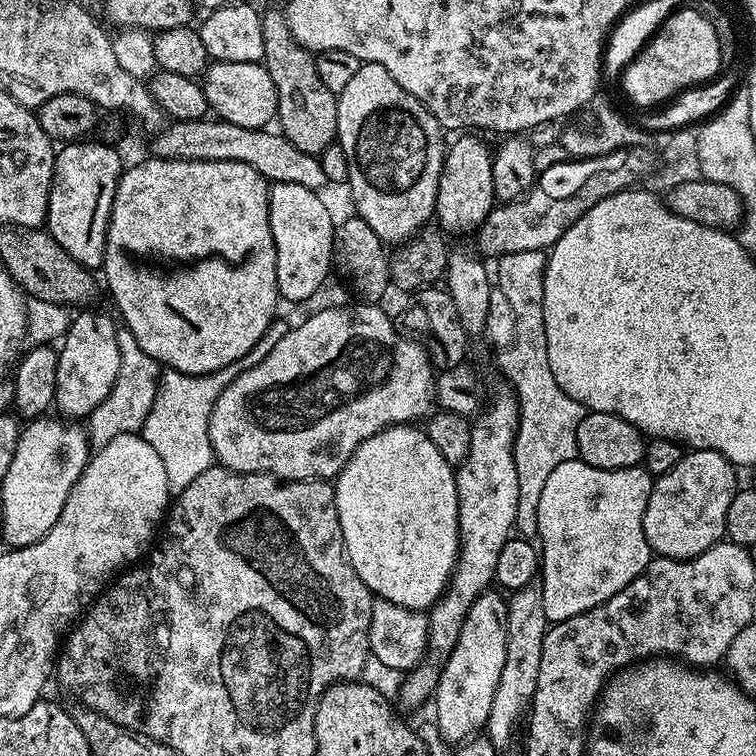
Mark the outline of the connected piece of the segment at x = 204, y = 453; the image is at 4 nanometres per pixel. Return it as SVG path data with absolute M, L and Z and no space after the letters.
M273 319L266 334L262 334L254 350L250 350L250 354L222 370L205 376L191 376L171 370L161 371L158 390L154 394L154 406L150 414L146 414L142 435L146 442L150 442L150 446L154 446L158 458L162 458L162 466L166 466L169 493L175 494L186 490L186 486L190 486L190 482L194 482L198 474L206 474L206 470L213 467L214 457L210 446L208 419L214 410L214 402L218 402L218 394L222 394L227 384L234 382L234 378L238 378L240 372L258 366L258 362L262 362L262 358L266 358L266 354L270 354L270 350L274 350L276 343L288 333L289 321L280 319Z

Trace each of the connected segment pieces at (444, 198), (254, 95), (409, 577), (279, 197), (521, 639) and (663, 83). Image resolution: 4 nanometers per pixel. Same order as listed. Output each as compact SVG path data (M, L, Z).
M460 134L456 141L447 145L444 165L438 182L438 198L434 220L445 233L476 230L497 203L492 169L493 149L480 134Z
M222 62L209 63L202 73L202 87L208 99L209 109L219 119L234 122L234 126L267 129L276 120L278 94L274 90L274 78L270 78L263 63Z
M394 424L390 428L382 429L378 434L366 438L361 442L351 458L346 462L339 476L335 477L336 509L338 510L338 522L342 526L342 538L344 549L348 552L348 561L352 568L362 578L362 582L372 591L373 597L381 600L389 600L403 608L409 608L415 612L424 612L431 609L432 605L440 599L448 581L452 578L452 571L456 569L456 560L460 556L460 526L458 524L458 490L456 489L456 473L453 465L438 454L434 442L430 442L427 431L416 429L412 424Z
M294 182L272 184L268 189L268 217L270 234L276 251L276 290L288 300L308 300L324 284L328 271L334 268L334 245L337 225L332 224L332 212L324 205L319 191L298 186Z
M538 582L511 593L507 601L506 663L502 666L502 678L498 678L498 690L494 690L494 702L490 705L490 718L486 725L486 734L498 750L504 750L511 742L516 727L519 724L521 727L531 709L534 690L538 686L538 666L542 666L542 642L550 627L546 609L542 607L542 586Z
M681 6L664 20L652 39L629 62L622 73L622 81L625 94L638 107L648 110L671 101L688 88L714 81L721 72L716 27L698 10Z

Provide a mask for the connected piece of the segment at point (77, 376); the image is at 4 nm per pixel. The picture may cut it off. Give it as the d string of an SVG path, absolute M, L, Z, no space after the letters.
M80 310L71 317L67 335L58 348L58 382L55 407L64 418L87 418L110 394L114 378L118 378L120 351L118 350L118 324L104 312Z

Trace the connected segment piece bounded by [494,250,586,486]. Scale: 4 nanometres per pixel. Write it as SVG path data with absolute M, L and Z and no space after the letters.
M524 250L499 257L494 264L494 280L506 294L514 309L514 342L499 349L500 368L513 384L520 402L520 425L516 431L514 466L518 470L521 486L539 486L550 478L554 466L577 459L578 422L586 415L586 409L570 394L558 386L554 370L550 370L550 358L546 354L546 314L544 313L544 266L543 251Z

